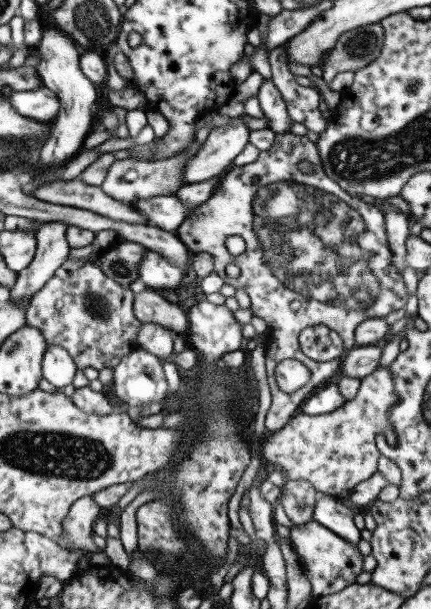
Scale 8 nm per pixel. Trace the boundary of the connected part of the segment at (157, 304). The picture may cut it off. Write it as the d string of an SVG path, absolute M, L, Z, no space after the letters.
M148 288L136 294L133 314L141 322L154 322L166 326L182 336L188 333L187 318L180 306L174 305Z

